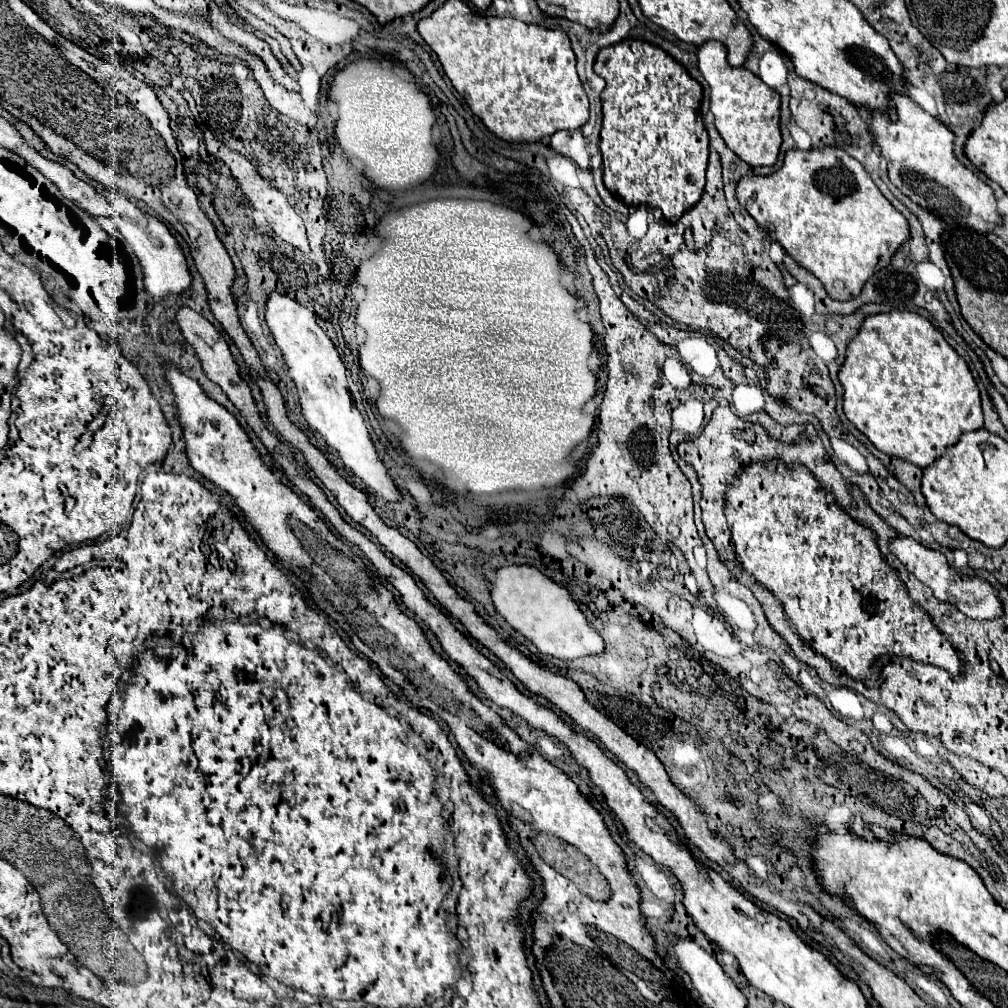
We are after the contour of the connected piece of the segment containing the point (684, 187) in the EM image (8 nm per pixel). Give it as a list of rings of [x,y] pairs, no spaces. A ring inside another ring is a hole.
[[[624,40],[616,46],[602,48],[596,56],[594,72],[606,80],[602,92],[604,124],[600,132],[600,150],[604,162],[606,188],[628,206],[648,206],[660,210],[666,222],[676,222],[688,208],[696,206],[704,192],[704,174],[708,164],[708,132],[700,114],[702,88],[688,72],[662,48],[640,42]]]

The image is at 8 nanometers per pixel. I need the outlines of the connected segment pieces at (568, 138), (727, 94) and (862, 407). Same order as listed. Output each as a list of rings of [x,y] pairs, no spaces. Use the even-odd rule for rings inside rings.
[[[560,130],[556,134],[552,134],[550,146],[556,154],[562,154],[566,158],[570,158],[572,162],[576,162],[582,170],[588,170],[588,152],[586,152],[586,140],[582,136],[580,130]]]
[[[706,42],[698,48],[696,52],[698,56],[698,70],[704,76],[704,80],[710,86],[710,112],[714,114],[714,124],[716,130],[720,132],[720,136],[724,138],[726,146],[740,156],[744,162],[748,162],[750,166],[774,166],[776,158],[778,158],[778,150],[782,144],[782,136],[780,136],[780,94],[772,88],[768,88],[758,76],[754,76],[750,70],[746,68],[732,68],[728,66],[726,60],[726,48],[720,42]]]
[[[886,312],[866,316],[858,334],[846,348],[844,364],[838,372],[844,388],[846,418],[884,454],[902,458],[920,468],[930,466],[948,446],[956,444],[962,432],[982,428],[980,390],[970,374],[968,364],[952,350],[940,330],[916,312]]]

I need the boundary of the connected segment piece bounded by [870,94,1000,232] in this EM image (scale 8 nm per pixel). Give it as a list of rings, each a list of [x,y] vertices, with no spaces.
[[[892,94],[890,98],[896,106],[898,120],[890,120],[890,116],[880,110],[870,112],[870,134],[880,146],[882,156],[888,160],[890,182],[946,224],[960,224],[976,228],[978,232],[990,232],[1000,222],[996,198],[992,188],[978,180],[978,176],[954,156],[954,134],[944,122],[922,110],[908,96]]]

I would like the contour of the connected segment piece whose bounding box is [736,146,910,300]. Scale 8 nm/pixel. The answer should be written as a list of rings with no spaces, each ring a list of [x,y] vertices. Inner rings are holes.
[[[826,146],[822,150],[788,150],[780,170],[768,176],[742,176],[736,184],[736,200],[748,210],[760,228],[796,260],[796,264],[812,272],[824,284],[824,290],[828,290],[832,300],[856,298],[864,282],[876,270],[888,266],[900,244],[910,236],[906,218],[882,196],[864,166],[842,148]]]

